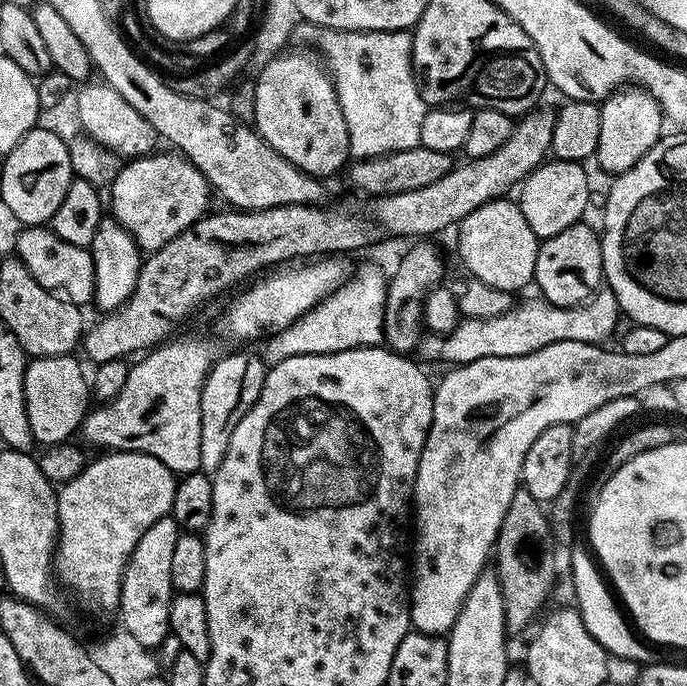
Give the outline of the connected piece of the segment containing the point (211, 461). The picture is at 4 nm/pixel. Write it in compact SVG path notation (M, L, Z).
M224 356L221 360L219 357L208 369L202 386L201 473L214 474L222 466L222 458L226 458L226 450L230 450L230 438L234 438L238 422L242 422L250 406L254 406L258 394L262 394L266 364L257 356Z

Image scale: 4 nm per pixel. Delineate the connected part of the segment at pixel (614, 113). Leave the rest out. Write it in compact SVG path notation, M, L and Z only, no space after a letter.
M625 86L613 92L607 100L600 104L600 113L602 114L602 127L598 133L598 146L594 160L595 163L600 163L602 171L612 172L611 174L630 171L658 143L665 131L666 117L664 111L660 109L659 102L648 92L635 86Z

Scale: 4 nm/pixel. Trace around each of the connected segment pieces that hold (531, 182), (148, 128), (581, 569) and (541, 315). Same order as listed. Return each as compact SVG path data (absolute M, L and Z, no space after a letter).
M549 159L540 165L519 185L518 203L522 218L530 222L537 240L549 240L554 234L562 234L566 226L574 226L585 219L584 212L589 211L588 199L593 185L588 185L588 172L583 163L574 160Z
M92 80L83 83L79 88L75 93L76 114L87 137L122 158L151 155L157 149L160 139L154 126L109 84Z
M576 546L571 549L573 552L570 564L572 566L572 588L576 598L574 602L586 630L590 631L591 636L613 657L618 656L638 662L637 664L642 666L655 663L658 656L655 656L652 652L654 650L635 634L595 559L586 548L584 550L580 547Z
M607 286L601 287L592 299L572 308L559 308L543 298L535 299L521 299L498 317L461 319L449 336L423 333L417 344L417 359L423 363L442 360L459 366L484 357L522 357L554 342L603 345L608 342L604 340L615 334L616 323L622 320L618 298Z

